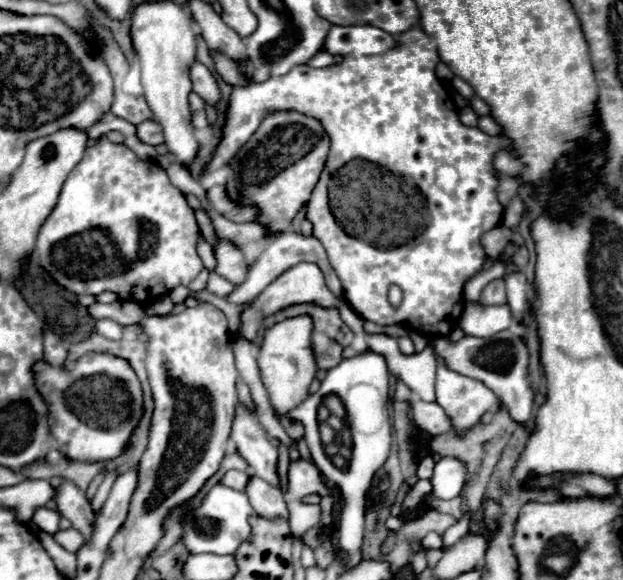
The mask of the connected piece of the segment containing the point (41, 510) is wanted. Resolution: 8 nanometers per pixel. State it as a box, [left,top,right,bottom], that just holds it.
[32,507,60,533]

